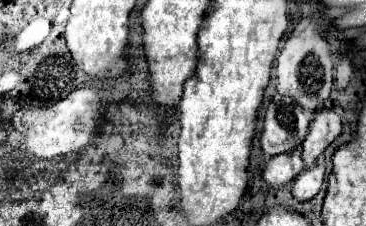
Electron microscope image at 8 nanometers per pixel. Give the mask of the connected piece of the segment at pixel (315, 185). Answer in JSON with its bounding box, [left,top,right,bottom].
[291,156,325,202]

